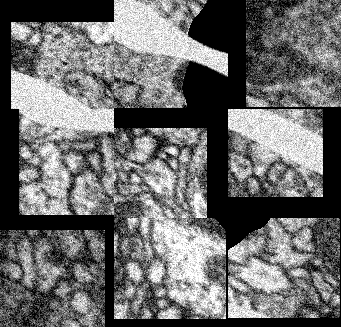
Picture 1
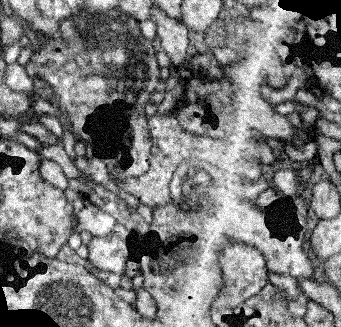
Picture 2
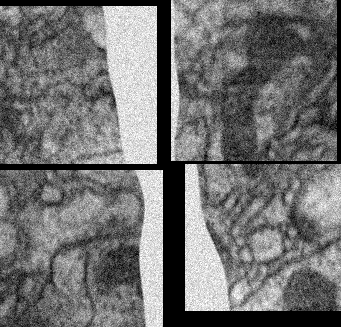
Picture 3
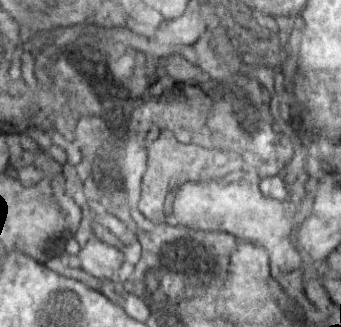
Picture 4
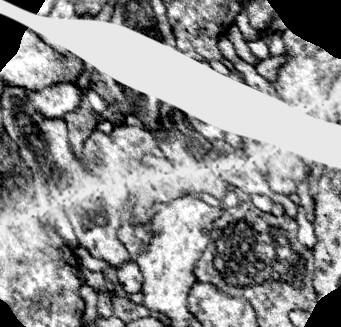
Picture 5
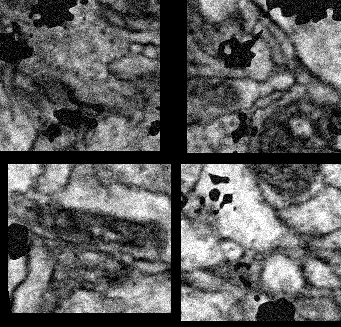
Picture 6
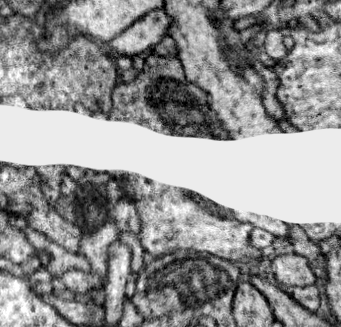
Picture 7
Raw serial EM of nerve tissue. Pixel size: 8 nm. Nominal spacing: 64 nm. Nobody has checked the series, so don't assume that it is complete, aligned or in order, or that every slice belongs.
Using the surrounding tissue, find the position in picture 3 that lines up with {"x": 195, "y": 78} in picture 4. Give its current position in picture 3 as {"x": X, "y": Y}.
{"x": 103, "y": 86}

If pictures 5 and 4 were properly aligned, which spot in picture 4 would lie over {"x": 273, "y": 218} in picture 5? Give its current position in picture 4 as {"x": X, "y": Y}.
{"x": 138, "y": 268}

